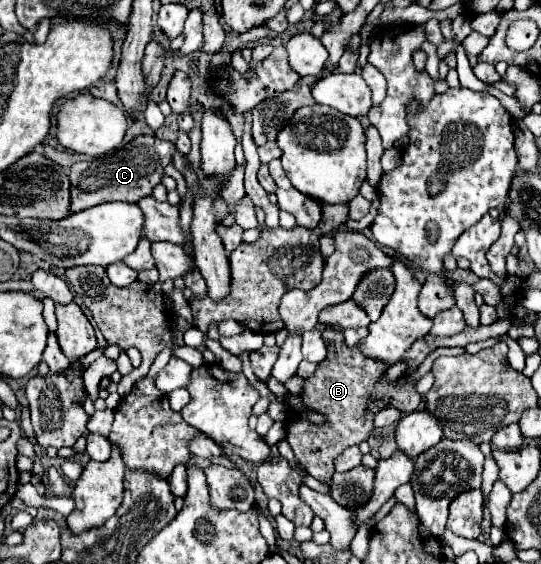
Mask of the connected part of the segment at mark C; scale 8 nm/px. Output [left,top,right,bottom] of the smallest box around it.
[70,136,172,212]

